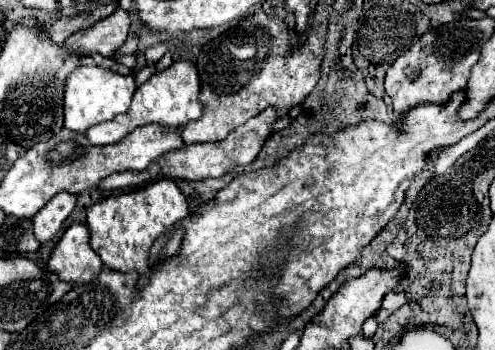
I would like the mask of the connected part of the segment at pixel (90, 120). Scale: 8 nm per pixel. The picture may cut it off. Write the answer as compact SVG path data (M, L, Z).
M97 64L79 66L69 76L65 86L65 128L75 132L87 132L95 124L101 124L101 122L113 120L119 114L125 114L131 106L131 98L135 90L137 90L137 84L133 74L121 76Z

